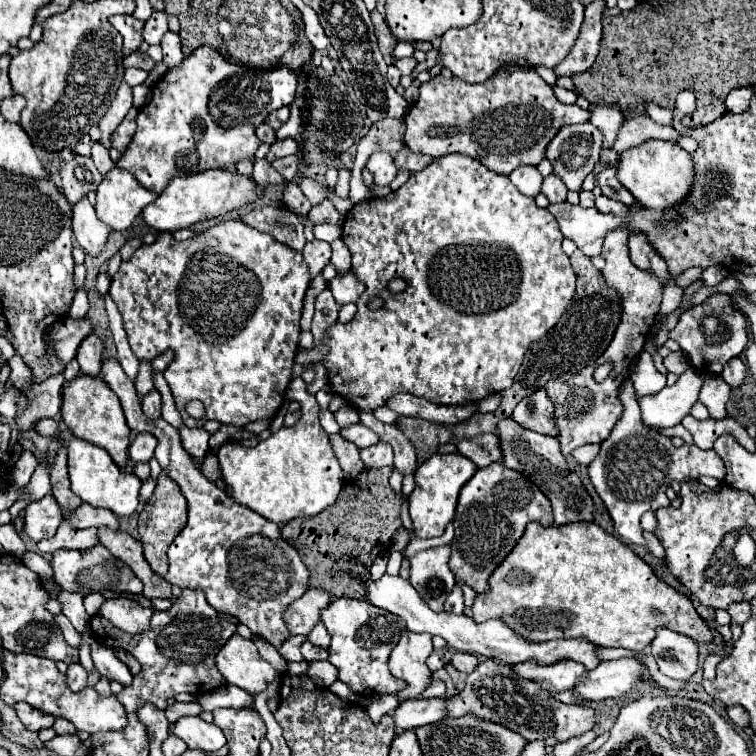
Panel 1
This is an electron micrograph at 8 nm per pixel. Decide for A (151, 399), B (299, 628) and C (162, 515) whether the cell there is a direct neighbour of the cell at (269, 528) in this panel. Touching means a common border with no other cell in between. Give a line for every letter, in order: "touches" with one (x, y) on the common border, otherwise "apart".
A: touches (145, 414)
B: touches (286, 609)
C: touches (186, 517)

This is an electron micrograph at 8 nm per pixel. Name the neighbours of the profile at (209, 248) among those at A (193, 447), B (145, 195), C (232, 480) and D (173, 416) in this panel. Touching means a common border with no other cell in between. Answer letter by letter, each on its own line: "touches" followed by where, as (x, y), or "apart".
A: touches (192, 427)
B: apart
C: touches (287, 389)
D: touches (177, 407)

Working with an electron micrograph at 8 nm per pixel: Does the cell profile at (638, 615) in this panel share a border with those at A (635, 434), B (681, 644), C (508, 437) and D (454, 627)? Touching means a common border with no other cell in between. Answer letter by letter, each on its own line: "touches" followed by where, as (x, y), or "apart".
A: touches (620, 539)
B: touches (671, 629)
C: touches (572, 522)
D: touches (531, 640)

